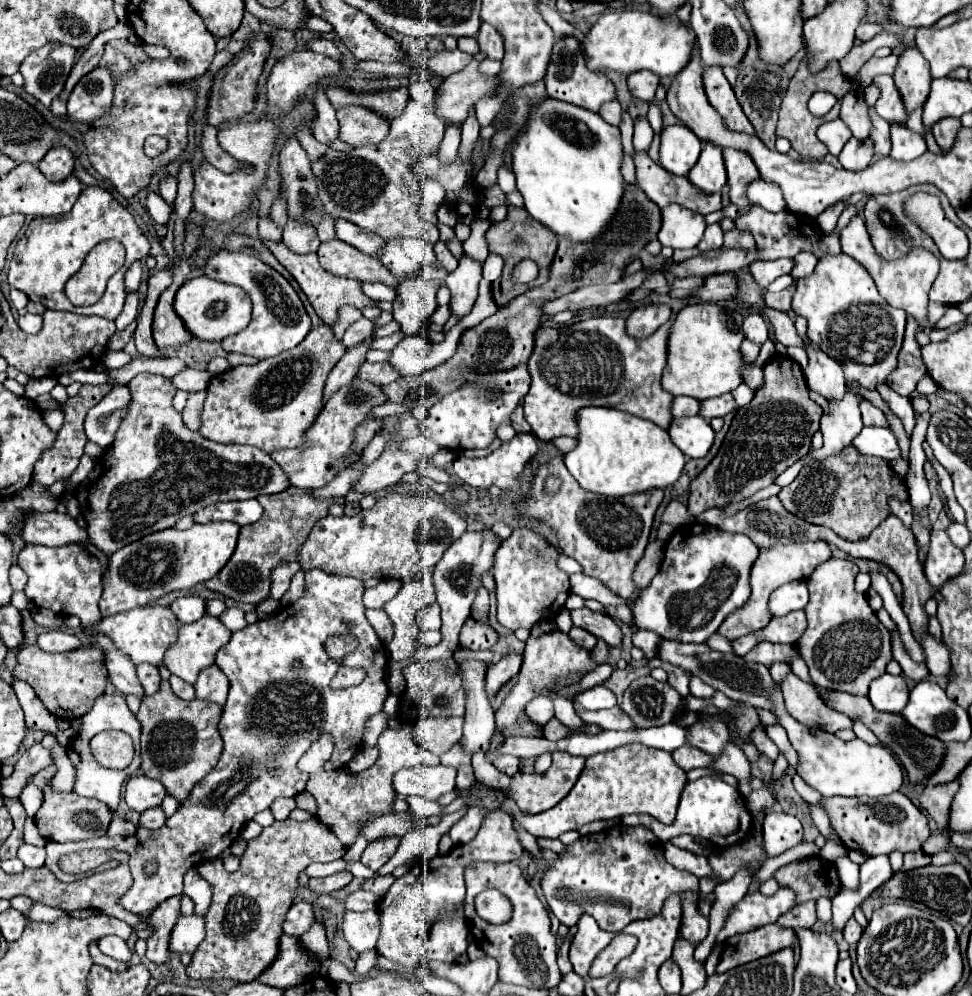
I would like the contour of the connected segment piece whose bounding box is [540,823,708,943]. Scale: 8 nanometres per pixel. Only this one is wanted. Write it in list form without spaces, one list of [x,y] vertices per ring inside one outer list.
[[[618,823],[612,829],[596,835],[584,835],[566,845],[564,855],[558,855],[544,871],[540,885],[552,913],[566,927],[576,925],[582,913],[588,913],[604,931],[620,933],[628,923],[650,917],[652,909],[660,911],[660,903],[664,903],[670,895],[680,893],[684,909],[680,935],[694,943],[700,943],[708,935],[708,921],[700,915],[696,903],[698,877],[672,867],[664,859],[664,845],[642,825],[628,827]]]

